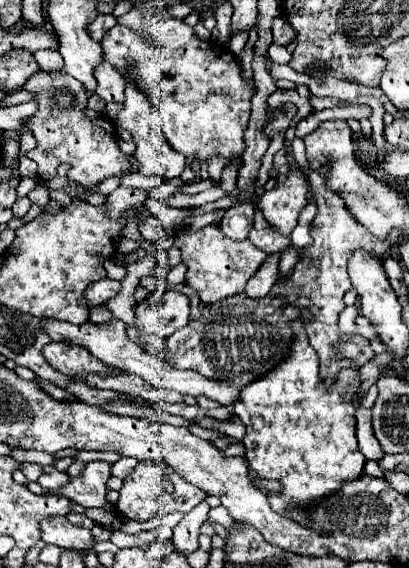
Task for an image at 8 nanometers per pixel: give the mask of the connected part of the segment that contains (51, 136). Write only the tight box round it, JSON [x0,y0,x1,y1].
[17,71,131,187]

